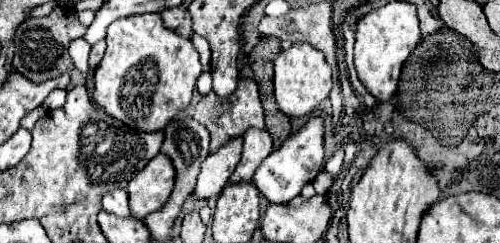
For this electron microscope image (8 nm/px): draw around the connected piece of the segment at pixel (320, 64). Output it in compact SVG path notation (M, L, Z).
M294 44L288 50L282 50L274 60L274 96L280 110L290 118L300 118L310 114L322 100L328 98L332 90L332 70L328 62L322 58L310 44Z

